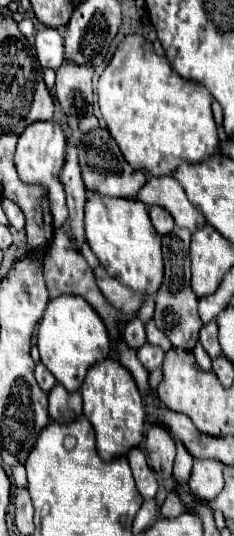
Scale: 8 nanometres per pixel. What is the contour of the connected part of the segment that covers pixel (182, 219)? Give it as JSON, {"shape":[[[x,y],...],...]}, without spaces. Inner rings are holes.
{"shape":[[[149,176],[147,182],[143,184],[143,188],[133,198],[141,200],[147,206],[157,204],[157,206],[165,208],[173,216],[173,220],[179,228],[187,228],[187,230],[195,232],[195,228],[201,228],[205,224],[203,214],[187,200],[181,184],[171,176],[163,176],[163,178]]]}

